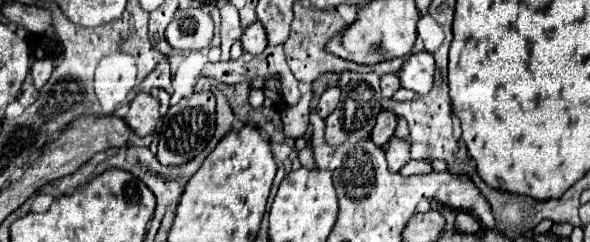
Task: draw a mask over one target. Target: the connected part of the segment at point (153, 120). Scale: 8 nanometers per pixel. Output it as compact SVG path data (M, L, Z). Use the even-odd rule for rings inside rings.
M139 93L125 115L127 125L137 133L137 135L151 135L159 123L159 99L151 97L149 93Z

